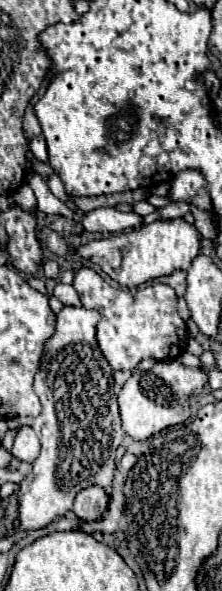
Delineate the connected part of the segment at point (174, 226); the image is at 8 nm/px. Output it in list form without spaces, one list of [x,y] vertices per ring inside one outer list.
[[[184,217],[178,219],[156,219],[154,223],[142,225],[132,231],[124,231],[120,235],[112,235],[106,239],[96,239],[86,245],[80,245],[76,251],[102,267],[106,275],[118,281],[122,287],[136,287],[150,279],[170,275],[178,269],[186,271],[190,267],[190,259],[198,255],[200,235],[198,229],[188,223]]]

